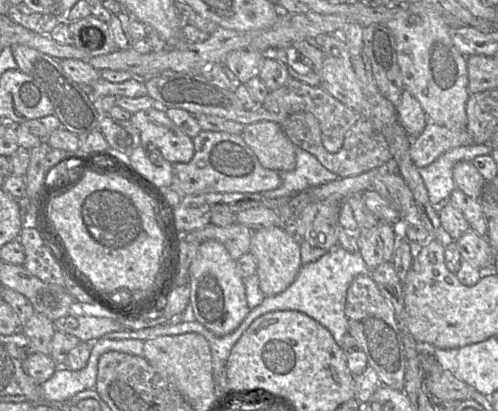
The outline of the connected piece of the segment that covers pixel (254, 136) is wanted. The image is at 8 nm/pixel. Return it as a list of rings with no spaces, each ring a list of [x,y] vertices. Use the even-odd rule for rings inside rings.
[[[272,121],[253,122],[244,127],[241,135],[264,168],[277,172],[295,169],[296,146],[280,124]]]

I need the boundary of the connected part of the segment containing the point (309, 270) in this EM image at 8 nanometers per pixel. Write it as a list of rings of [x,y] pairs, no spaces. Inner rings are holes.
[[[336,246],[318,260],[302,265],[293,283],[286,290],[275,296],[266,297],[262,293],[259,288],[259,281],[256,274],[244,278],[246,299],[251,310],[238,328],[225,336],[217,336],[195,319],[184,317],[183,321],[176,324],[161,324],[141,330],[110,332],[102,338],[112,340],[139,339],[146,341],[159,336],[185,333],[200,334],[209,343],[212,354],[213,377],[215,383],[218,383],[218,378],[225,369],[231,350],[242,334],[256,318],[271,311],[294,310],[311,317],[329,330],[336,343],[342,348],[343,338],[348,332],[348,323],[345,314],[347,290],[354,278],[360,274],[371,275],[371,270],[365,263],[361,253],[350,253],[342,247]]]

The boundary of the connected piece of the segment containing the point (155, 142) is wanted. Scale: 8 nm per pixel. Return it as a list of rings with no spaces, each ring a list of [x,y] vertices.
[[[156,108],[140,110],[129,120],[139,131],[141,146],[147,151],[160,153],[172,164],[188,163],[193,158],[193,139],[177,127],[164,111]]]

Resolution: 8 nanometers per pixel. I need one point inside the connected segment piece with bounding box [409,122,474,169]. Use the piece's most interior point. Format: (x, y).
(435, 140)

